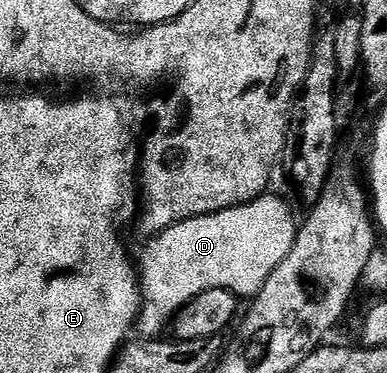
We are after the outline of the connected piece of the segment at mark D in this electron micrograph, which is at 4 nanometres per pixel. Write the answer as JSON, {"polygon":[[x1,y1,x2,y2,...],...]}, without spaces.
{"polygon":[[263,193,250,203,239,203,232,209,185,219,153,236,147,242,150,244,142,255,142,263,140,259,141,318,147,319,150,323,156,322,157,319,173,320,183,305,191,303,200,293,217,287,235,293,257,293,264,285,264,281,272,277,276,265,280,265,280,261,288,257,288,253,294,248,296,238,296,219,294,223,294,215,290,212,289,205,270,194]]}

